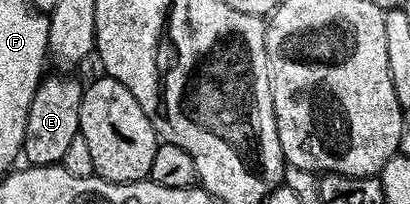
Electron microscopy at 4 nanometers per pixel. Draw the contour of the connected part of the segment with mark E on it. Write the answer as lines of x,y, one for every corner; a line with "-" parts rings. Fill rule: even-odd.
47,75
39,82
29,107
29,119
25,123
22,156
27,165
58,165
62,162
69,143
79,136
83,91
84,86
78,85
71,77

